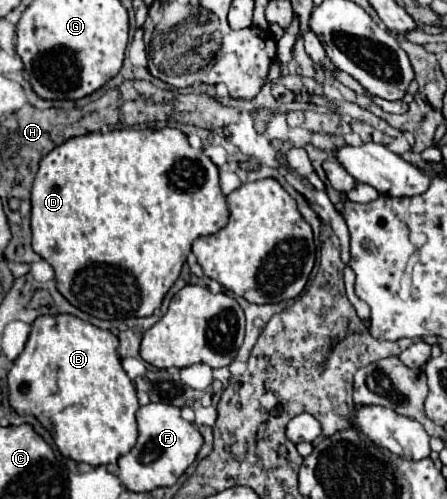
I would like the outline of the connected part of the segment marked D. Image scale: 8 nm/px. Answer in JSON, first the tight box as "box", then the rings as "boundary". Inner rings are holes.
{"box":[31,129,229,319],"boundary":[[[113,129],[107,133],[89,133],[83,137],[73,137],[65,141],[63,145],[55,147],[47,157],[41,159],[39,171],[31,190],[31,231],[32,231],[32,248],[37,255],[41,255],[55,271],[55,281],[59,293],[77,309],[83,313],[89,313],[97,319],[129,319],[129,317],[149,317],[153,315],[169,291],[169,287],[177,281],[183,263],[187,261],[187,255],[191,253],[191,245],[197,237],[203,235],[213,235],[219,229],[227,225],[229,219],[229,209],[225,203],[225,195],[219,189],[219,173],[217,165],[205,157],[201,151],[193,149],[187,143],[187,137],[179,129]],[[107,267],[117,267],[121,273],[105,273]]]}

